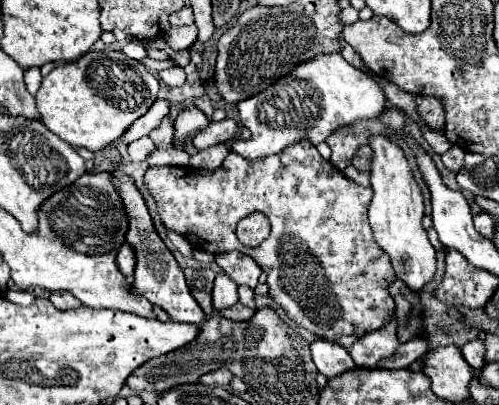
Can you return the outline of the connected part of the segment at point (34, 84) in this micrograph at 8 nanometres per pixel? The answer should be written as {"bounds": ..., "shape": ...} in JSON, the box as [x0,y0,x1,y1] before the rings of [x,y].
{"bounds":[24,67,42,95],"shape":[[[36,67],[36,69],[30,69],[30,71],[26,71],[24,73],[24,81],[26,81],[26,89],[28,89],[28,93],[30,95],[36,95],[36,91],[40,89],[40,81],[42,81],[42,77],[40,77],[40,69]]]}

